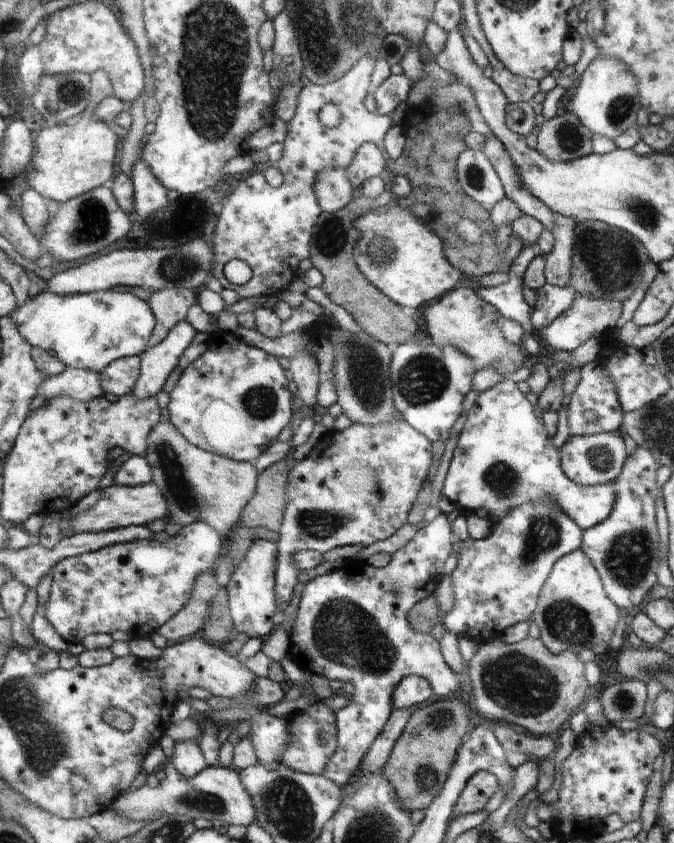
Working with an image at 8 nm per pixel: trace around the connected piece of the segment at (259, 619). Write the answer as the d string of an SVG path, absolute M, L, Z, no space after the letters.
M254 540L248 550L244 563L237 566L226 587L231 599L233 622L239 633L248 634L249 638L265 640L274 626L272 618L276 613L275 600L275 569L278 562L278 547L276 542L268 540Z

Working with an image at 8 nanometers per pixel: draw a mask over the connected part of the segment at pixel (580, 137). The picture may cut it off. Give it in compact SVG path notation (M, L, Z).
M558 111L550 120L539 122L536 151L548 161L569 162L592 154L592 134L570 112Z

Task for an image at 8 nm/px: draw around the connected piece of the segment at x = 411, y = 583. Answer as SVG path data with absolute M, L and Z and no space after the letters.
M440 514L432 522L427 522L424 528L417 530L408 544L392 555L386 567L376 569L366 561L353 558L346 566L340 566L340 569L332 570L324 576L316 576L302 587L296 624L290 634L290 656L307 674L322 674L332 684L348 681L354 686L346 707L335 714L338 748L324 772L324 776L342 788L351 784L364 756L382 733L393 712L393 694L405 677L415 675L426 678L433 694L441 699L452 698L454 692L462 688L459 674L444 662L438 642L430 633L412 630L407 620L410 608L438 589L444 574L444 564L453 552L453 542L454 536L447 516Z

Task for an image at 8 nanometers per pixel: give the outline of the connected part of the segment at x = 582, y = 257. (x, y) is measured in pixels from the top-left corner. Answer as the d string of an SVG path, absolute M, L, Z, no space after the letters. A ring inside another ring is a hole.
M599 221L575 226L569 287L580 295L624 303L641 282L642 266L649 260L644 246L629 233Z

